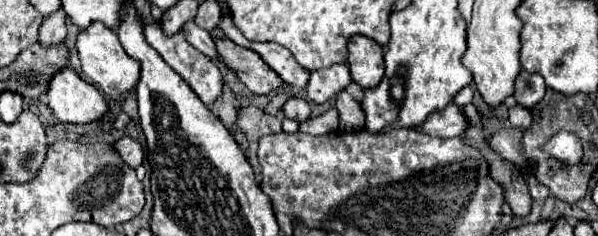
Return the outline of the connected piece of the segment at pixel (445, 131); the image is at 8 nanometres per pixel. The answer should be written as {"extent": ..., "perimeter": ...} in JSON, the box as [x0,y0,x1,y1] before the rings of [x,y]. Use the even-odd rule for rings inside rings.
{"extent":[415,104,467,138],"perimeter":[[[449,104],[447,108],[433,112],[427,122],[423,122],[419,128],[415,128],[427,136],[437,136],[437,138],[453,138],[461,136],[463,130],[467,130],[467,118],[463,118],[463,112],[457,104]]]}

